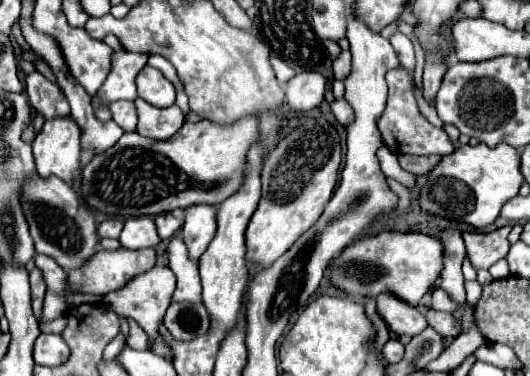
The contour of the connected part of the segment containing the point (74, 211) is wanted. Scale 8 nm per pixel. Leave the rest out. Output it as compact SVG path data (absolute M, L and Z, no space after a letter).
M36 173L28 175L20 189L20 205L22 213L26 215L36 253L54 257L64 271L80 267L90 255L96 253L98 235L94 225L94 213L86 207L76 189L62 179L54 175L50 175L50 179L42 179Z

